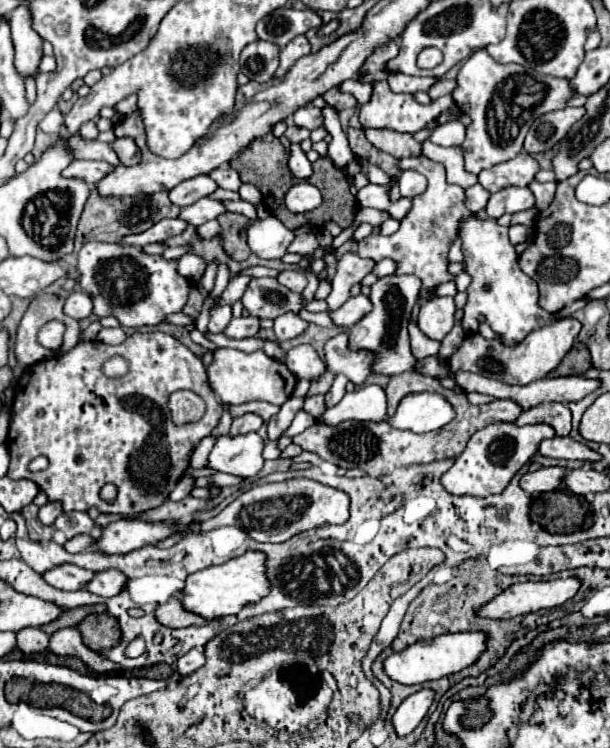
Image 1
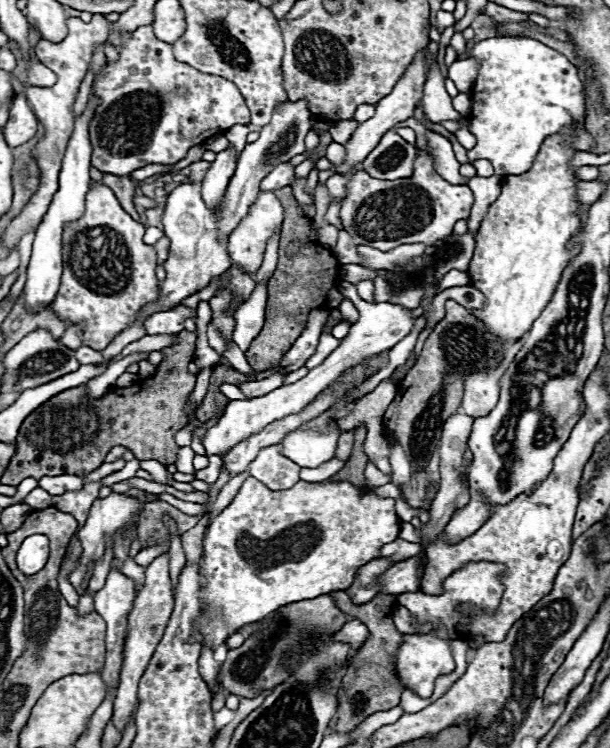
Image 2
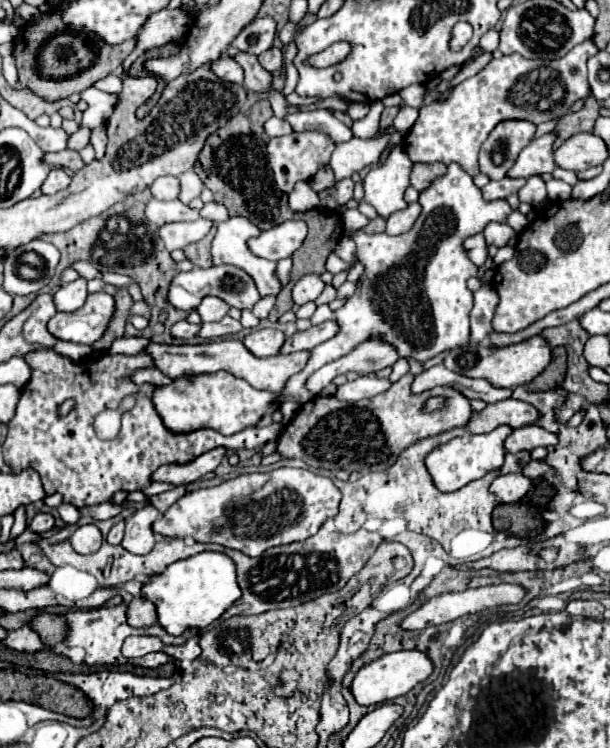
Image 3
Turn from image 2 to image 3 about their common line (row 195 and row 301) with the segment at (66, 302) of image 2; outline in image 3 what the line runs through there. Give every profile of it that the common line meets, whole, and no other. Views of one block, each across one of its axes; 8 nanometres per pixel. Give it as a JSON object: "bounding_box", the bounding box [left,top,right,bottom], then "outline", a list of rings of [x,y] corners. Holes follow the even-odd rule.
{"bounding_box":[48,292,114,344],"outline":[[[96,292],[96,294],[90,294],[86,304],[76,310],[76,312],[58,312],[50,318],[48,322],[48,332],[60,340],[68,340],[68,342],[80,342],[80,344],[94,344],[106,330],[110,318],[114,314],[114,298],[108,296],[106,292]]]}

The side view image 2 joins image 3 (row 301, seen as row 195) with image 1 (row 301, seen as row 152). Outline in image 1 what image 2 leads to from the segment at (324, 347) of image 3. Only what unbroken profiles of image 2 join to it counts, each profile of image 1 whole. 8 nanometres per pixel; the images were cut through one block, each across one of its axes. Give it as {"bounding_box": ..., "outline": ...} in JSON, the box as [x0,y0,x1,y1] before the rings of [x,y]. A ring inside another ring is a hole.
{"bounding_box":[358,156,472,302],"outline":[[[425,156],[403,158],[399,163],[400,171],[415,170],[427,178],[426,191],[413,198],[410,212],[400,222],[400,228],[390,234],[370,234],[360,240],[358,254],[362,258],[372,258],[374,262],[380,262],[384,258],[392,258],[396,262],[394,274],[414,274],[422,280],[420,288],[420,302],[426,302],[434,296],[436,288],[444,282],[456,280],[454,274],[448,272],[448,250],[450,244],[460,234],[460,222],[472,216],[472,212],[466,208],[466,196],[464,190],[446,182],[446,170],[442,164],[433,162]]]}

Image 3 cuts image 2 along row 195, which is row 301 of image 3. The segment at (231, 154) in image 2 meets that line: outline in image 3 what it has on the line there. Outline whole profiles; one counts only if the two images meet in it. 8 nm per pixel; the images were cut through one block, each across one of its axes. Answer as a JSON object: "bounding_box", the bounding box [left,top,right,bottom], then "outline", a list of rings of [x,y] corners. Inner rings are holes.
{"bounding_box":[198,296,230,322],"outline":[[[206,296],[198,306],[198,314],[200,314],[202,322],[216,322],[216,320],[224,318],[228,314],[228,310],[230,310],[228,304],[216,296]]]}

